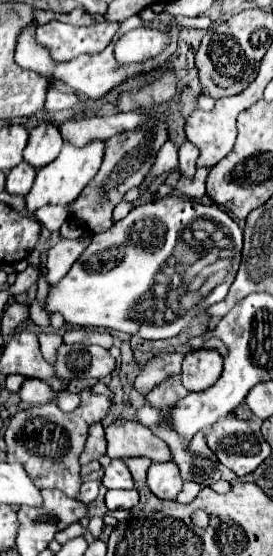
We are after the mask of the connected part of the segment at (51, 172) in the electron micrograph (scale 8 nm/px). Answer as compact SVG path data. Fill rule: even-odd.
M93 141L87 147L73 147L69 143L63 145L59 157L49 163L47 167L39 169L35 175L33 189L25 197L25 207L29 213L35 213L43 205L67 205L77 199L77 195L83 191L83 187L95 177L103 157L103 141Z

